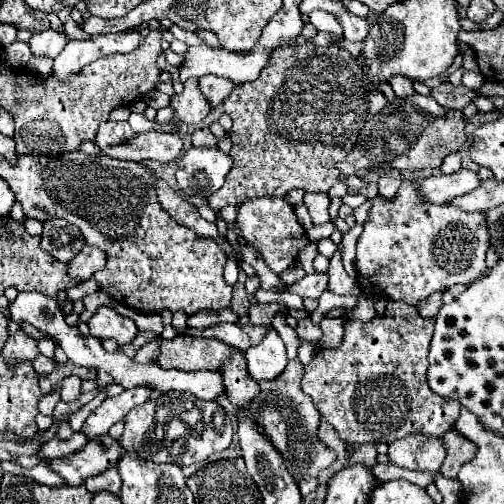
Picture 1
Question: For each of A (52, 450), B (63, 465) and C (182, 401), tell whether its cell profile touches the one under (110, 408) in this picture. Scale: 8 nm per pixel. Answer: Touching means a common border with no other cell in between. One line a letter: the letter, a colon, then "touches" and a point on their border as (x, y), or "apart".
A: touches (85, 434)
B: touches (97, 436)
C: touches (133, 408)

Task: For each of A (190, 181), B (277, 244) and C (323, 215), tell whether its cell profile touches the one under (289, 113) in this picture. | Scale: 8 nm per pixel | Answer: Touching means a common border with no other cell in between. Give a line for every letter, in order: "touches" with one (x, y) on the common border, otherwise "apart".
A: touches (225, 176)
B: touches (261, 196)
C: touches (316, 192)

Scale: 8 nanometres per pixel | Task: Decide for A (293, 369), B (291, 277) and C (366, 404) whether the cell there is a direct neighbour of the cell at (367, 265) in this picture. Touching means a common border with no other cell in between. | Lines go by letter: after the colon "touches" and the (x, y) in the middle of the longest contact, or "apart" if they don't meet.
A: apart
B: apart
C: touches (402, 300)

